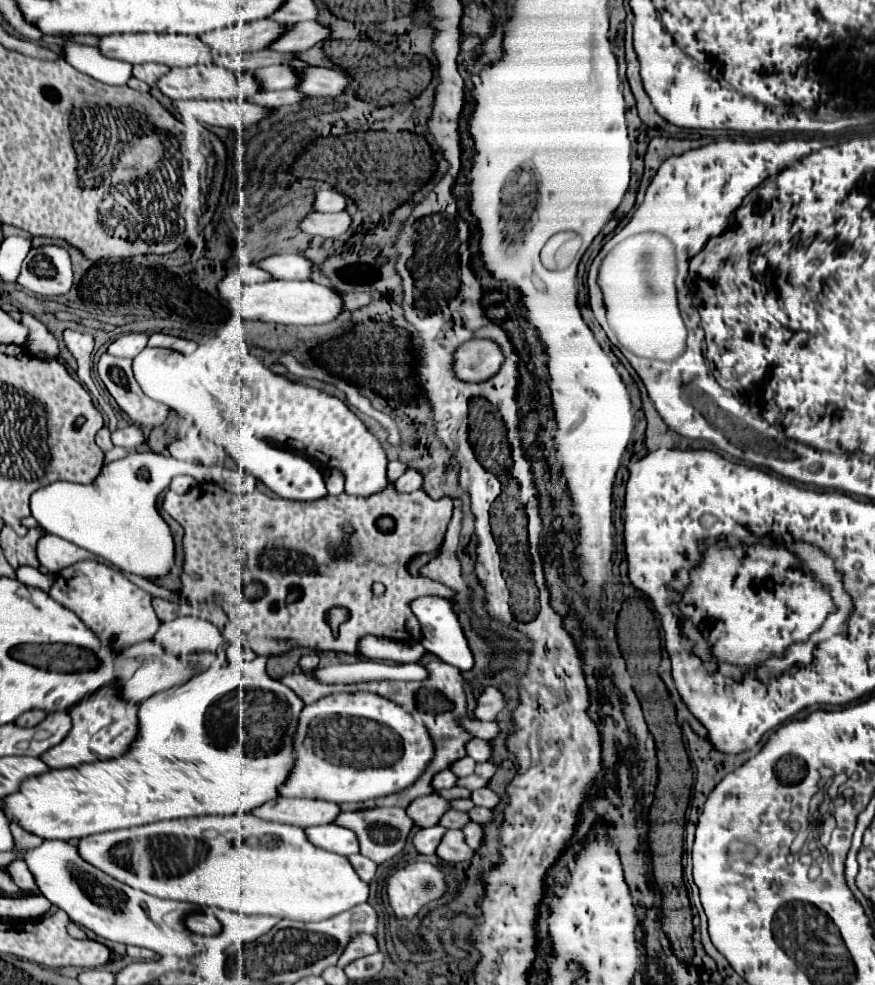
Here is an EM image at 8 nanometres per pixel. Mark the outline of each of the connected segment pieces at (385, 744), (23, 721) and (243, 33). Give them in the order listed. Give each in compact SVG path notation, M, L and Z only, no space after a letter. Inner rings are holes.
M336 693L336 695L328 695L320 701L316 701L312 705L306 705L298 717L294 749L296 749L294 763L292 763L292 769L286 777L286 781L280 785L280 795L282 797L304 797L304 799L324 799L324 801L332 801L332 803L368 801L368 799L378 799L380 795L392 795L394 791L412 785L414 779L418 779L422 775L426 763L430 763L430 759L434 755L434 743L432 743L426 727L422 723L416 723L414 717L410 713L406 713L402 707L396 707L396 703L392 703L388 699L380 699L378 695L372 695L372 693Z
M26 711L16 719L16 725L20 727L34 727L36 723L40 723L44 719L46 711Z
M260 19L260 21L250 21L244 25L232 25L224 29L214 29L210 33L200 35L200 41L206 43L214 53L226 53L226 55L236 55L236 53L254 53L258 49L266 49L276 35L284 31L282 23L270 21L270 19Z

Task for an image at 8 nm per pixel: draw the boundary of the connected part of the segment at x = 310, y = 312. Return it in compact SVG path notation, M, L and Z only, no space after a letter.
M266 281L242 287L240 309L244 319L252 321L282 325L320 325L338 317L342 311L342 301L334 289L312 281Z

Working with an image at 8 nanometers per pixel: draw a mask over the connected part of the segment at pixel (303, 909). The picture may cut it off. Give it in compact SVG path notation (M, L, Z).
M250 813L226 817L186 817L106 831L80 839L78 855L116 881L154 897L230 909L240 915L272 915L292 921L324 921L342 911L348 911L354 905L366 903L368 899L368 883L356 875L346 857L314 847L308 843L308 839L304 839L304 831L300 827L264 821Z

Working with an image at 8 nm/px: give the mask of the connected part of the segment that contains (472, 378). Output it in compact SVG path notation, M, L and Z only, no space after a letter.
M470 339L454 351L454 375L466 383L480 383L496 375L502 363L500 347L490 339Z

